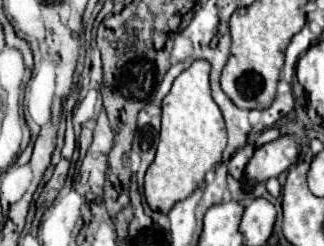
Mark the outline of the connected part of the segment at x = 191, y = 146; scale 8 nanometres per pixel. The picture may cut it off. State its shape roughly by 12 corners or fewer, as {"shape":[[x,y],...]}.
{"shape":[[195,60],[163,98],[145,200],[167,214],[221,162],[225,120]]}

